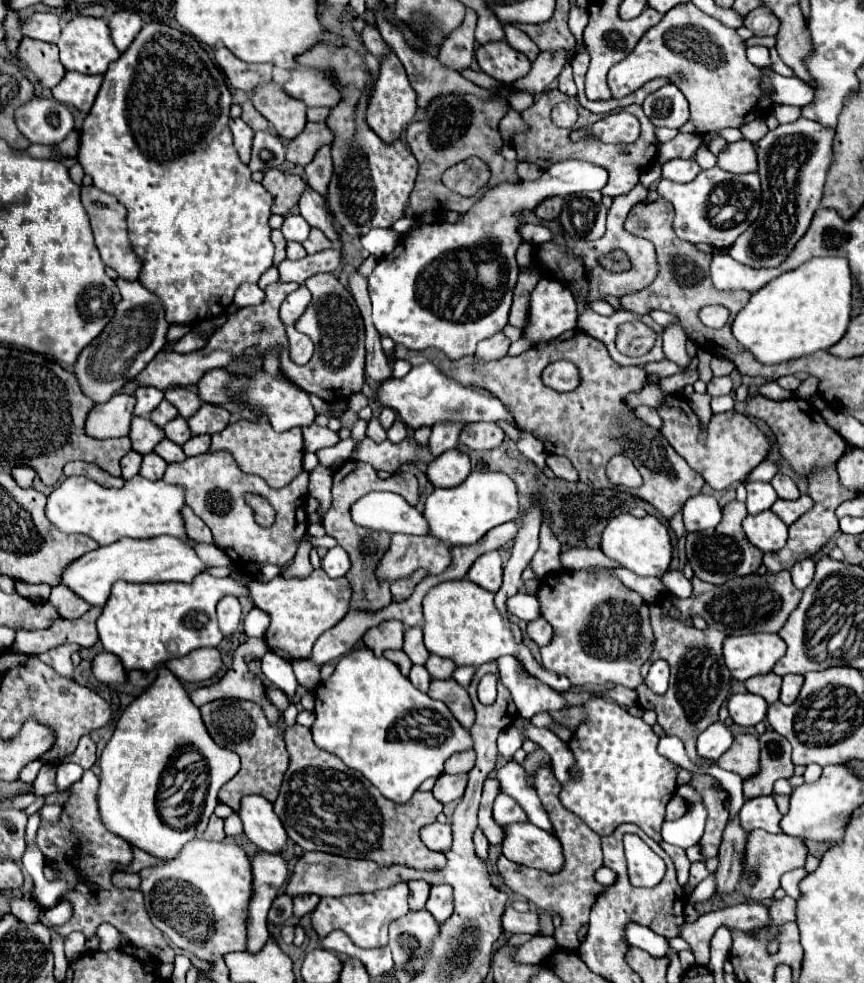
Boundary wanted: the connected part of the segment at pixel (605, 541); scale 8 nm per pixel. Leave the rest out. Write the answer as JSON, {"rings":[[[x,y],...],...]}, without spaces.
{"rings":[[[619,514],[613,518],[601,536],[601,550],[617,560],[623,568],[639,574],[639,576],[663,576],[669,570],[669,564],[673,560],[673,548],[671,548],[671,536],[665,524],[661,524],[655,516],[635,518],[631,514]]]}

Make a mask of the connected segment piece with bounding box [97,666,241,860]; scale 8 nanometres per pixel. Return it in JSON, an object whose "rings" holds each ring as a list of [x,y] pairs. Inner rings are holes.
{"rings":[[[163,666],[159,668],[155,684],[139,698],[135,698],[121,714],[111,740],[101,752],[99,766],[101,776],[97,790],[97,808],[101,822],[109,832],[121,836],[127,844],[145,850],[159,860],[173,860],[183,844],[193,838],[201,838],[207,828],[209,816],[219,802],[219,788],[241,768],[239,756],[235,752],[227,752],[211,740],[201,720],[199,708],[189,700],[189,694],[179,684],[179,680]],[[175,764],[191,764],[191,770],[195,772],[193,794],[201,792],[199,798],[195,794],[195,804],[177,804],[181,808],[191,806],[189,816],[177,814],[171,818],[179,828],[167,824],[165,814],[161,814],[161,802],[167,800],[159,798],[163,772],[175,770]],[[187,820],[191,820],[191,826],[185,826]]]}

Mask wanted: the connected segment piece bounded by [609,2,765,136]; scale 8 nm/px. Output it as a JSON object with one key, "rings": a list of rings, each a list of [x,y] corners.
{"rings":[[[693,2],[671,8],[657,26],[647,30],[631,56],[609,70],[609,88],[613,98],[625,98],[659,76],[669,78],[671,84],[681,88],[691,110],[683,132],[699,136],[707,134],[707,130],[743,126],[765,98],[765,90],[759,88],[763,70],[747,60],[745,40],[737,30],[701,12]]]}

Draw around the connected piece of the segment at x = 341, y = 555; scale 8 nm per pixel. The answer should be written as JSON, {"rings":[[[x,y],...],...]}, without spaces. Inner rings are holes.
{"rings":[[[335,546],[331,548],[325,558],[321,560],[321,568],[331,576],[331,578],[339,578],[339,576],[345,576],[347,570],[349,570],[351,562],[349,562],[349,556],[347,552],[341,548],[341,546]]]}

